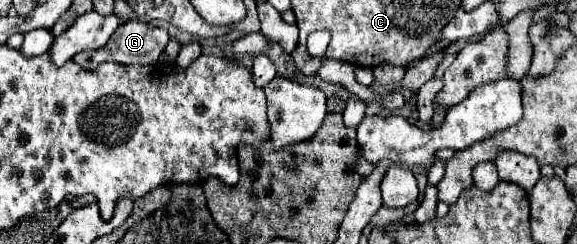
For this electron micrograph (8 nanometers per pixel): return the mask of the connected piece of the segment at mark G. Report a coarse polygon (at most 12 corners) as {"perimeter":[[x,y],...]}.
{"perimeter":[[144,19],[124,21],[110,41],[74,61],[152,65],[168,45],[168,31]]}

